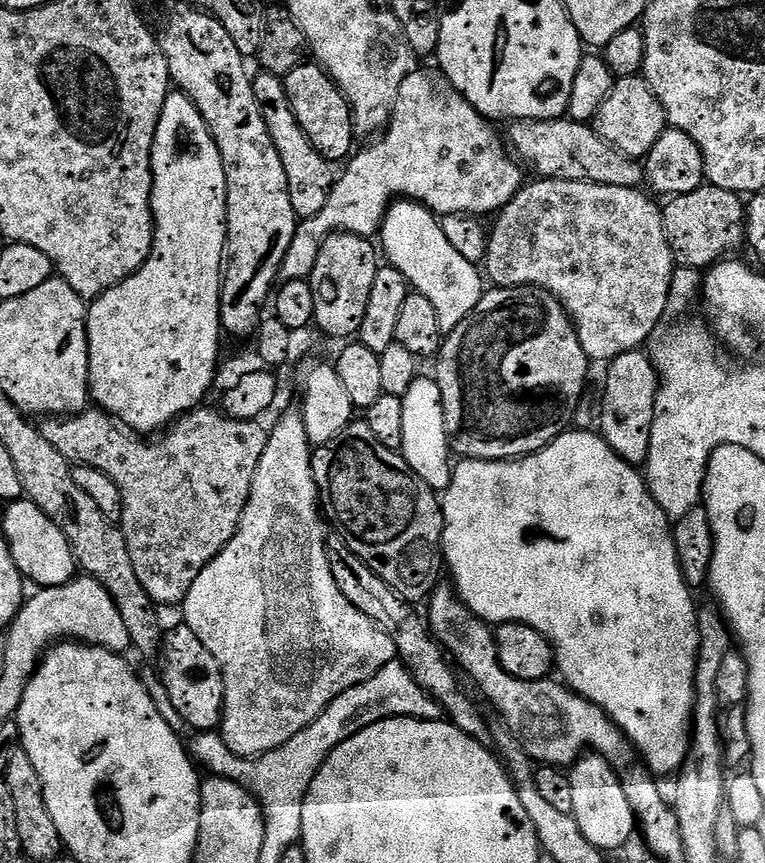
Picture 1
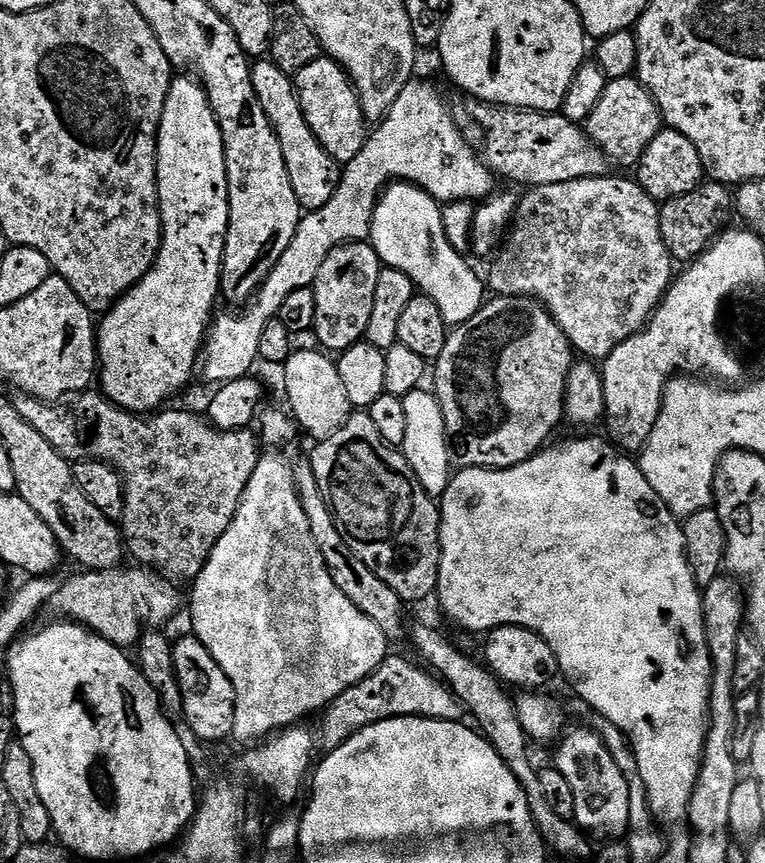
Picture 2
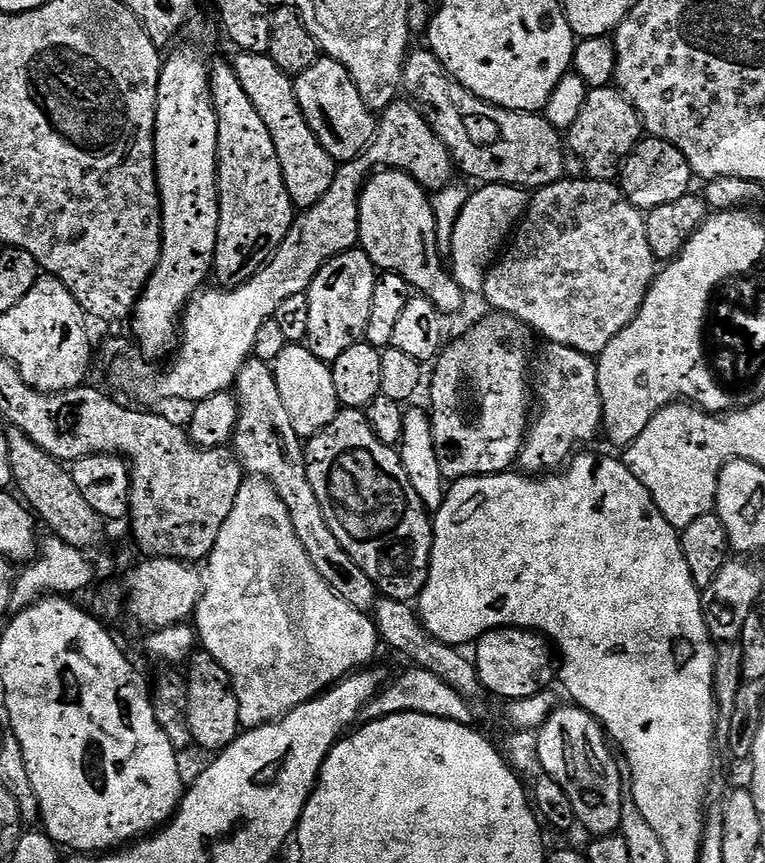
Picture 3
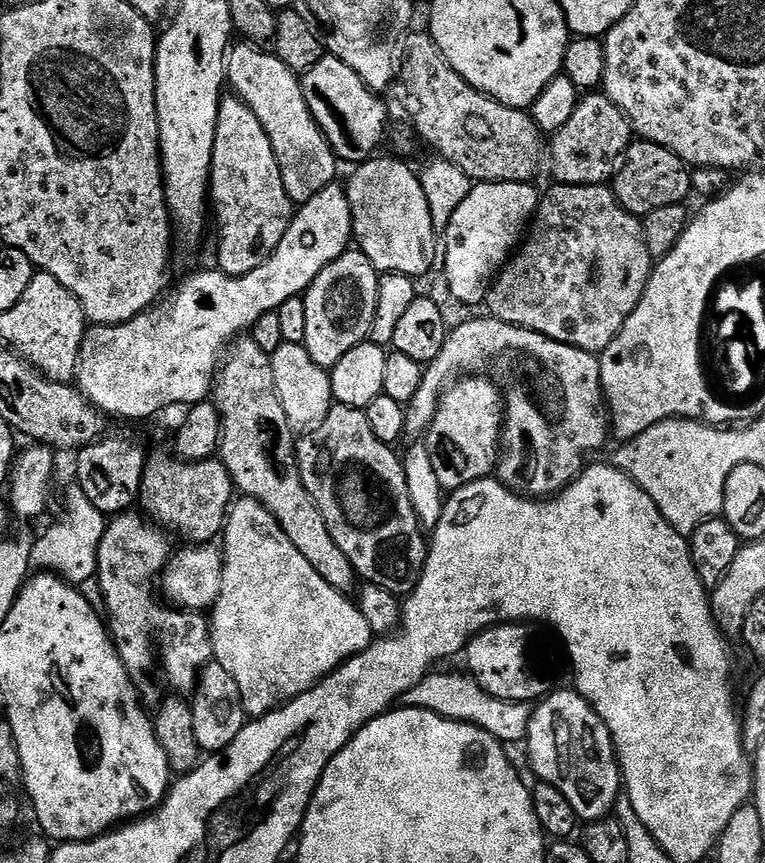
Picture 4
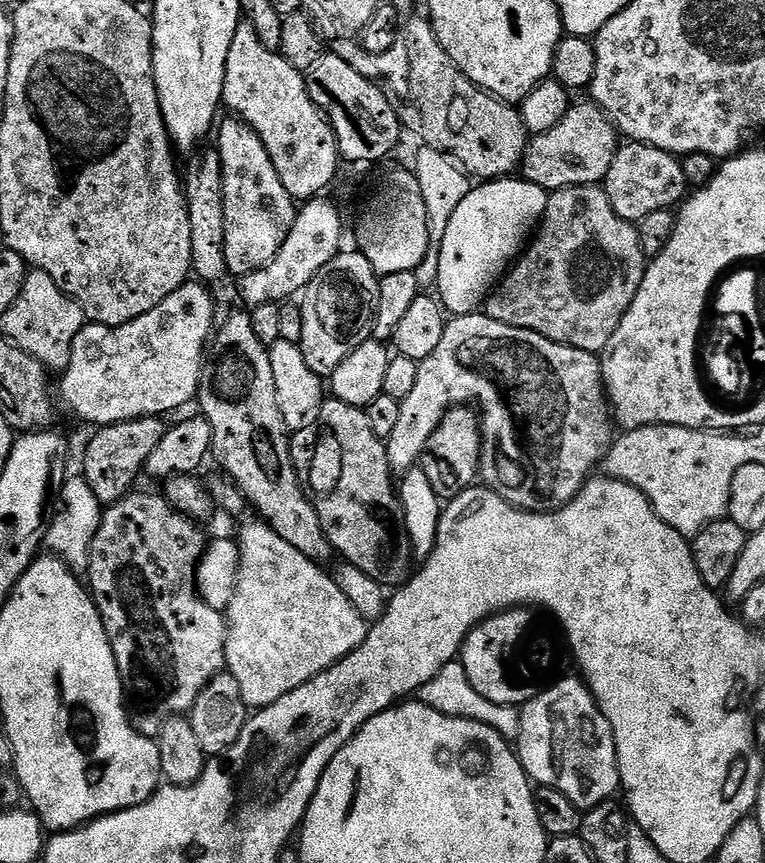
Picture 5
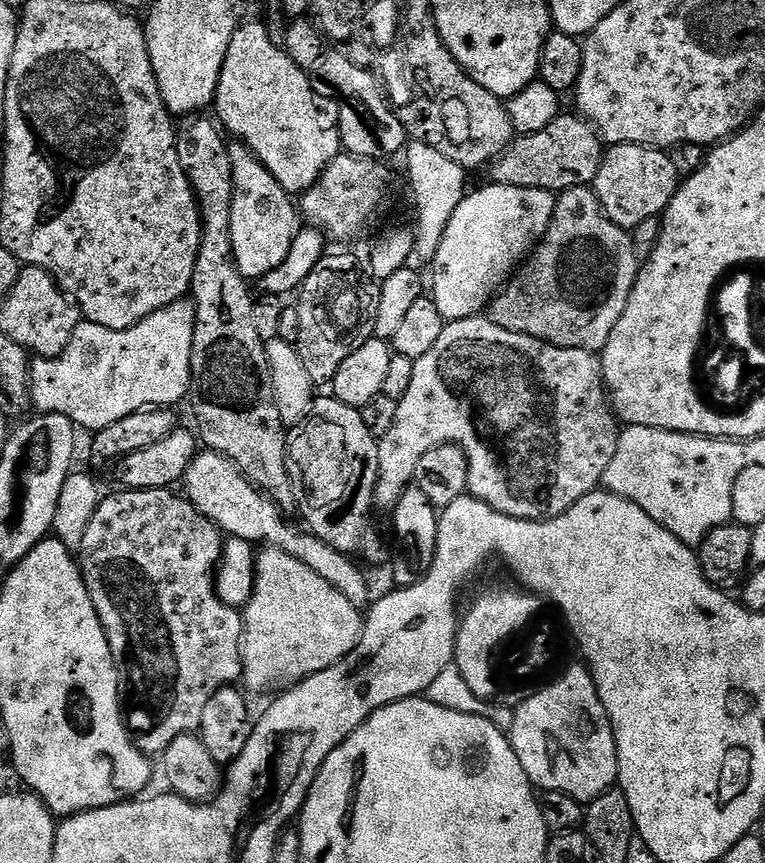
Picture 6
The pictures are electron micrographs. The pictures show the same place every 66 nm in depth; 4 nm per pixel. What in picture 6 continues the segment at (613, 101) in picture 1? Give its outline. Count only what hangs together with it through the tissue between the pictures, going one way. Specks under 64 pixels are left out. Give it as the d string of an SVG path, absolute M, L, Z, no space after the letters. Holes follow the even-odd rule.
M561 114L554 118L554 122L550 122L550 126L546 126L546 130L538 130L529 136L517 135L512 143L508 145L508 149L497 160L492 161L490 180L493 184L537 188L538 190L559 194L571 188L591 185L595 181L600 164L604 160L605 151L605 145L602 143L600 134L591 120L579 114L573 114L573 116Z

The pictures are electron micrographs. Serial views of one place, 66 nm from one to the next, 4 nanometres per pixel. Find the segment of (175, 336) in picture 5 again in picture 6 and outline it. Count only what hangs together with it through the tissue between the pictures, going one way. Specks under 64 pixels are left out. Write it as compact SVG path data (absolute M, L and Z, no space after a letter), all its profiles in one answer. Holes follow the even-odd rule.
M185 298L174 302L170 306L166 306L162 310L158 310L154 314L150 314L146 318L142 318L142 322L138 322L134 326L130 326L126 330L106 330L106 326L98 326L97 324L89 324L82 322L74 330L74 334L70 338L70 342L66 346L66 350L60 356L51 358L36 358L31 361L28 369L28 391L30 393L30 404L37 413L53 412L54 414L62 414L66 418L70 418L70 422L76 425L77 429L84 428L89 434L101 432L106 426L110 426L110 422L118 422L118 418L126 418L135 412L143 412L145 408L162 408L165 406L176 406L180 399L189 395L192 387L192 339L194 338L194 330L196 329L196 302L191 298Z

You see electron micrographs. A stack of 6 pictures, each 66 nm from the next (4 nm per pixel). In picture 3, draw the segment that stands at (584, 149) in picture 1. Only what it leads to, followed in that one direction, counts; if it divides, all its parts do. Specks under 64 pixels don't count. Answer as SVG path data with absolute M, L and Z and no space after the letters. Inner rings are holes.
M427 47L409 51L404 62L402 88L413 96L409 97L417 105L426 109L428 123L447 146L455 167L480 180L476 182L481 185L509 184L535 190L565 179L566 140L561 129L553 126L543 114L511 112L480 100L463 88Z

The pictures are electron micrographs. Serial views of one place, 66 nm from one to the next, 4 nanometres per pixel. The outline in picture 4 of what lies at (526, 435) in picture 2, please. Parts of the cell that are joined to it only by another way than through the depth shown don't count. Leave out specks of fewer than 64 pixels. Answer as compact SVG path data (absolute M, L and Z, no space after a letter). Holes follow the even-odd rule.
M468 374L455 381L440 398L440 405L428 425L426 443L434 475L451 494L467 484L493 475L498 464L498 445L504 426L502 393L487 375Z

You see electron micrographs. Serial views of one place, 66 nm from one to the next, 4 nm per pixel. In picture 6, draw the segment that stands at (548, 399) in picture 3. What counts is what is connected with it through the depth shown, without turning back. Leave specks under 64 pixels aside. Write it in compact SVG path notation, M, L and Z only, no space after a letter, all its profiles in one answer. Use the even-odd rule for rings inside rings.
M478 315L445 323L437 344L415 362L414 378L410 378L406 394L398 401L398 418L394 418L394 426L390 426L390 430L386 430L386 434L378 440L378 482L374 501L377 509L395 509L401 494L415 481L416 467L422 454L443 444L455 444L464 451L464 457L468 459L468 492L494 510L519 520L550 520L554 516L561 516L570 510L570 506L586 498L586 494L597 491L603 485L606 466L610 466L614 450L618 450L622 428L612 407L610 393L604 386L604 371L597 353L577 348L559 348L526 334L514 334L514 330L502 330L502 326L494 326L492 320Z

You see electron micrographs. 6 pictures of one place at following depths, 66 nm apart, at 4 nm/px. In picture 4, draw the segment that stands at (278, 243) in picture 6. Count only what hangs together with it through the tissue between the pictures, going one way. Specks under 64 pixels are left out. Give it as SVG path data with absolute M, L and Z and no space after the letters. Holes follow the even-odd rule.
M235 94L225 95L220 101L210 200L214 205L214 228L216 224L220 235L216 260L225 276L245 276L258 270L262 262L272 257L278 242L282 242L294 215L292 199L286 194L286 186L282 186L274 146L270 146L270 138L266 130L262 130L262 122L258 122L254 110Z

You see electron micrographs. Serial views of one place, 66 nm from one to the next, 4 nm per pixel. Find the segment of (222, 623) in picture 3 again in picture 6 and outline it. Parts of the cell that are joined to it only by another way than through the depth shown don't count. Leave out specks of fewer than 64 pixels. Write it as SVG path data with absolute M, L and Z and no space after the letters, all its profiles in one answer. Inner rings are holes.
M264 546L257 551L256 581L242 615L242 684L245 689L253 688L256 692L299 684L318 674L318 670L326 670L346 658L360 641L361 609L350 606L350 602L346 602L326 578L314 574L310 566L277 548Z

